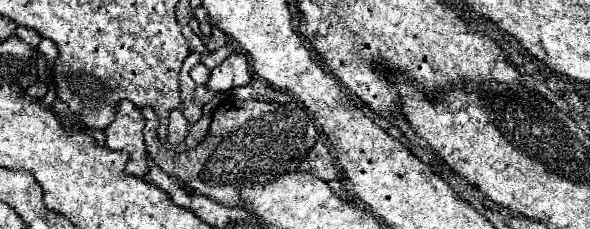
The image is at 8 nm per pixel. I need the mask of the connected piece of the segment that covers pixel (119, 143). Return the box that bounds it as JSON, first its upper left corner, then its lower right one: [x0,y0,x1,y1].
[104,101,150,177]

